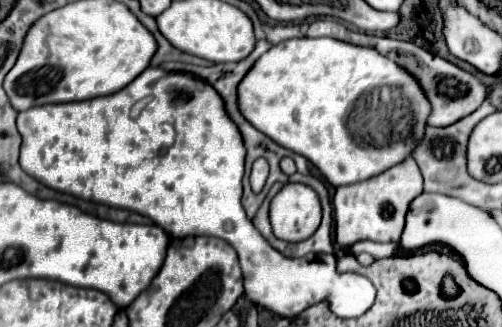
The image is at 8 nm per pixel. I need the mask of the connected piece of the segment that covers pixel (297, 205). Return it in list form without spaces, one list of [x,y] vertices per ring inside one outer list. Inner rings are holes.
[[[286,184],[270,204],[274,234],[286,242],[306,240],[322,220],[318,194],[306,184]]]

